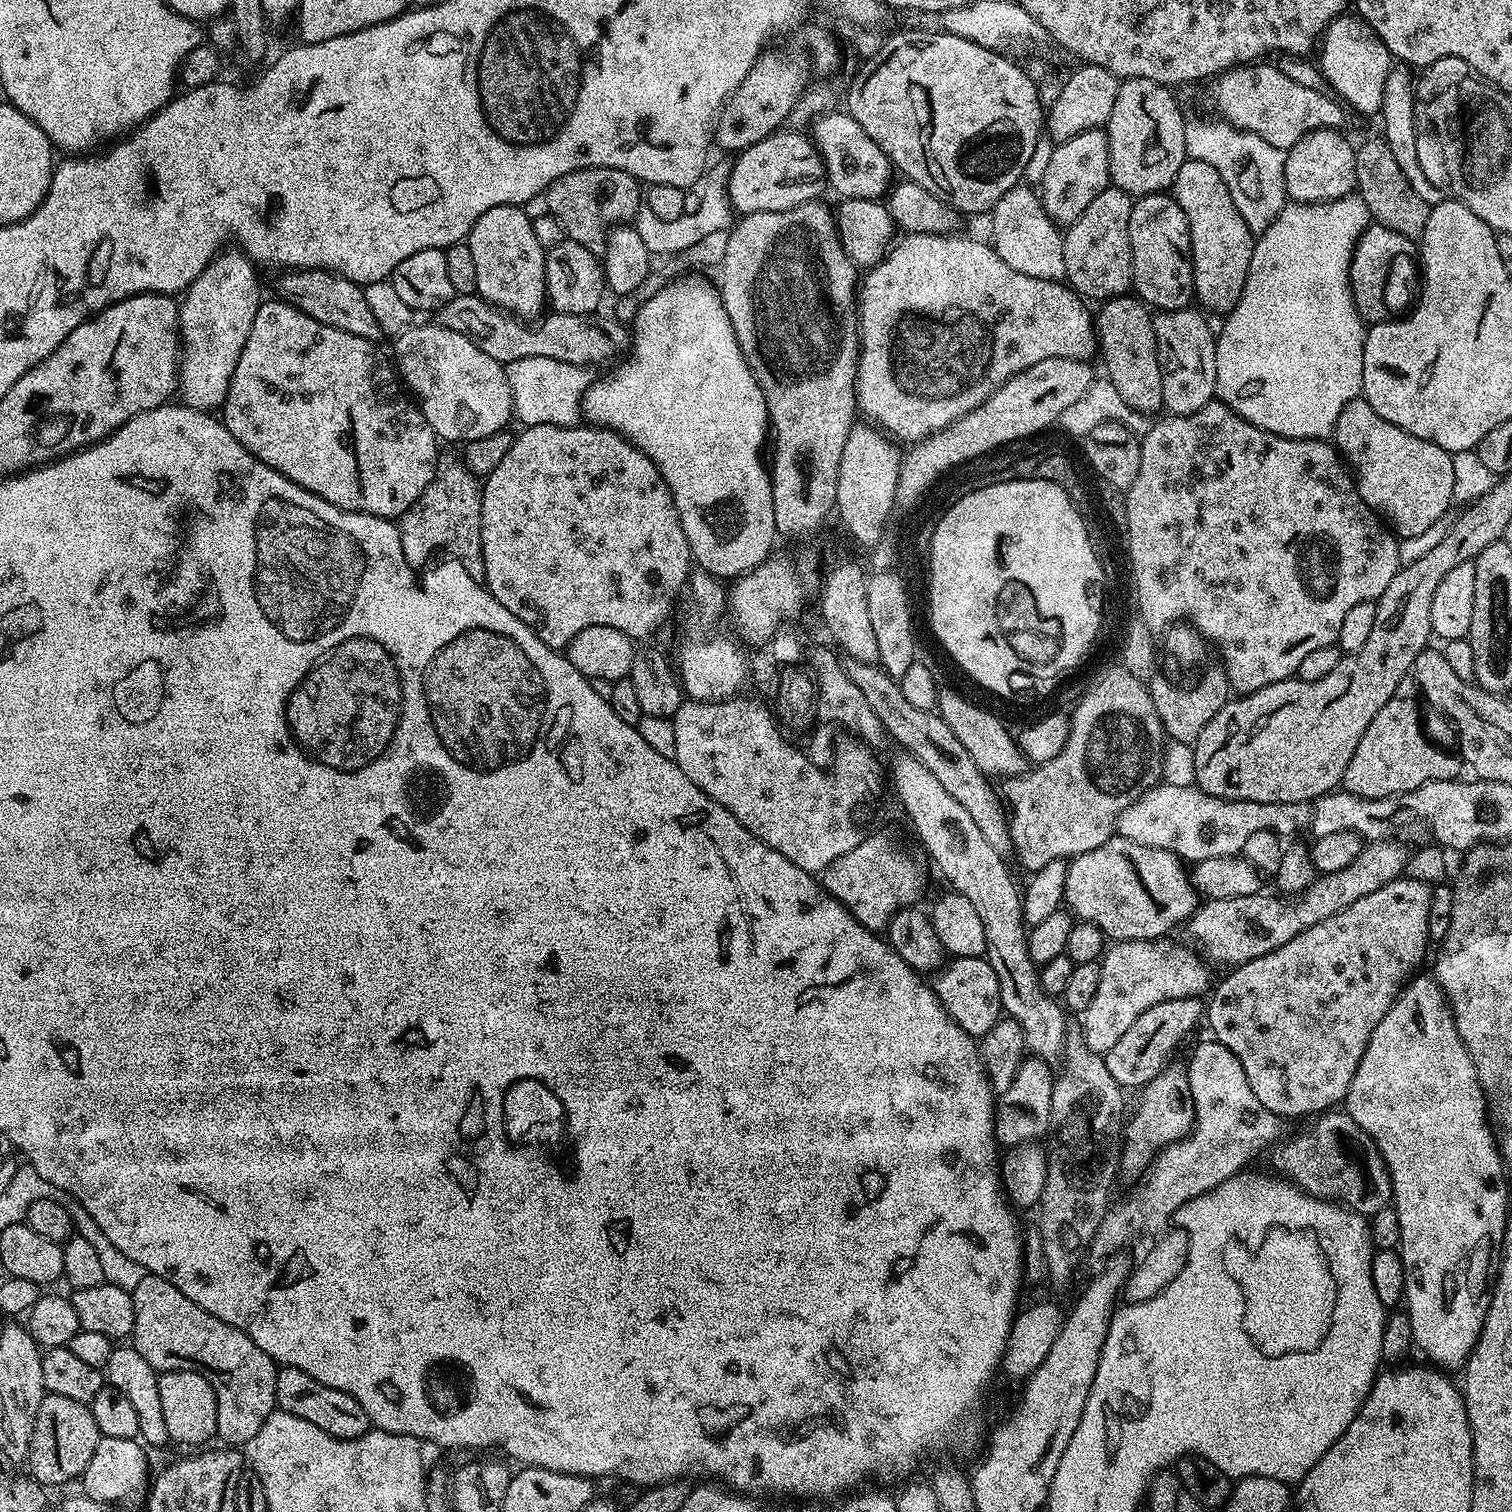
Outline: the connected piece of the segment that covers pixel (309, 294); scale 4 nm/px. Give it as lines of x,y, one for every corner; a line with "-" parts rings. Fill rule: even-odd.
302,268
288,270
276,280
275,299
302,310
302,314
310,314
318,322
326,326
334,326
334,330
346,330
346,334
358,334
358,338
366,338
373,342
379,341
382,331
378,319
374,318
366,294
361,285
339,276
337,272
327,272
321,268

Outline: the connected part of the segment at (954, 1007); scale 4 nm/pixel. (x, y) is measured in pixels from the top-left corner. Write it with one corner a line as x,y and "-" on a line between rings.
957,956
949,959
945,967
935,973
930,987
935,992
940,1004
948,1012
948,1017
962,1030
966,1030
969,1036
979,1038
994,1026
997,1020
1001,1019
1002,1009
1000,1006
1000,991
998,990
998,974
990,966
990,962
984,956

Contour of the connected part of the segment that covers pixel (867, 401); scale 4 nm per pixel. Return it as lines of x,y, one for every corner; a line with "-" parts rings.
914,232
904,234
889,247
880,263
867,269
865,278
858,288
858,331
860,334
860,357
856,371
856,406
865,421
875,422
893,441
905,440
911,446
917,440
932,435
950,426
966,413
974,411
979,404
986,402
995,388
1003,386
1008,379
1046,358
1074,358
1088,360
1097,351
1096,325
1093,313
1088,313
1089,305
1079,292
1067,283
1057,280
1030,278
1030,274
1018,274
1011,266
1006,266
991,243
983,244
972,236
956,236
942,232

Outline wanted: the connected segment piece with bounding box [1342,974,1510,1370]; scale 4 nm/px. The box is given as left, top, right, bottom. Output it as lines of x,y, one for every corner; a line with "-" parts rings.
1413,975
1401,987
1396,1001
1392,1003
1390,1010
1382,1018
1382,1022
1378,1022
1378,1026
1366,1046
1366,1054
1362,1054
1362,1062
1358,1062
1358,1070
1354,1070
1350,1090
1348,1095
1344,1097
1342,1104
1348,1117
1354,1122
1358,1122
1361,1130
1378,1146
1392,1179
1392,1204
1397,1212
1398,1225
1401,1226
1398,1251
1404,1267
1404,1300
1410,1318
1412,1343
1417,1349
1421,1348
1433,1360
1429,1360
1433,1365
1444,1370
1452,1370
1448,1368
1457,1367
1456,1369
1459,1369
1467,1361
1468,1355
1471,1354
1478,1342
1480,1331
1484,1325
1490,1295
1490,1277
1494,1272
1494,1261
1497,1259
1499,1246
1504,1240
1504,1227
1510,1222
1510,1216
1508,1216
1508,1184
1504,1181
1504,1175
1506,1175
1504,1158
1500,1154
1498,1140
1494,1135
1493,1125
1490,1123
1490,1109
1486,1103
1482,1086
1478,1082
1478,1070
1474,1070
1474,1062
1458,1034
1456,1023
1452,1017
1452,1010
1448,1007
1448,999
1445,998
1440,984
1431,975
1420,975

